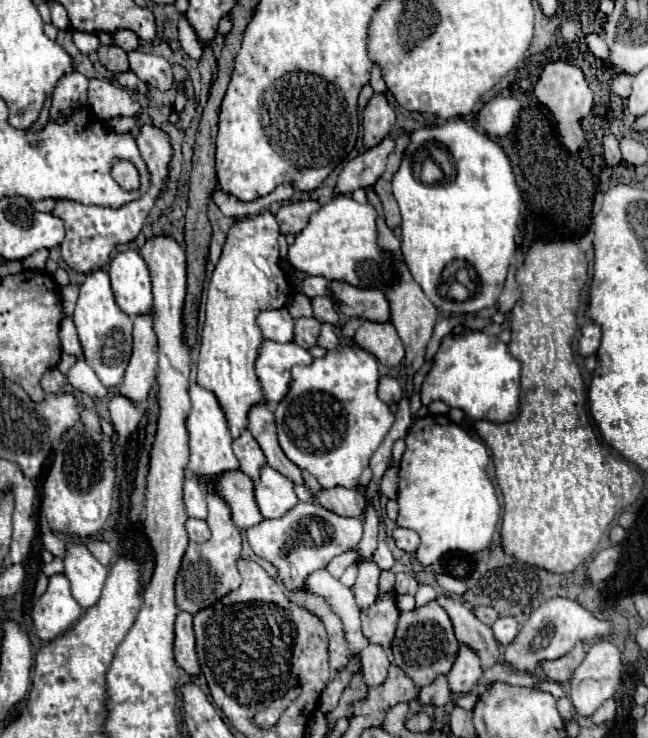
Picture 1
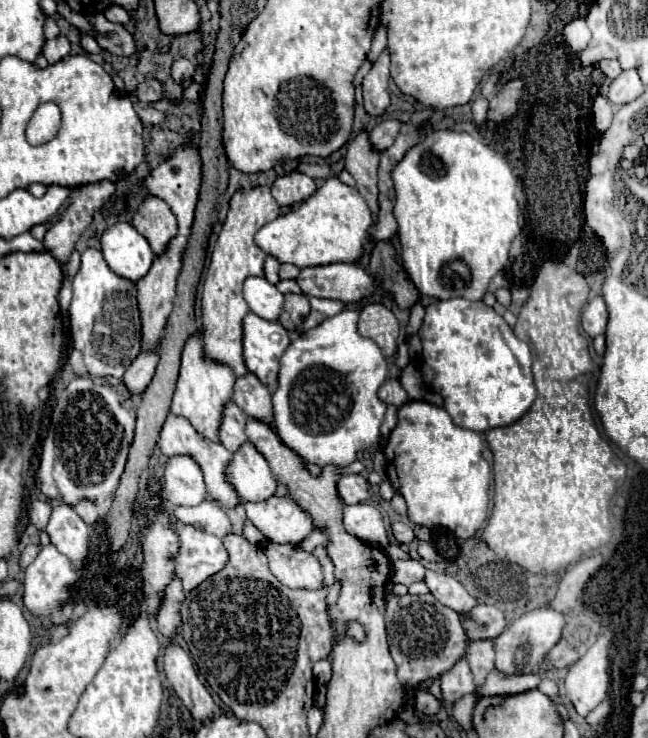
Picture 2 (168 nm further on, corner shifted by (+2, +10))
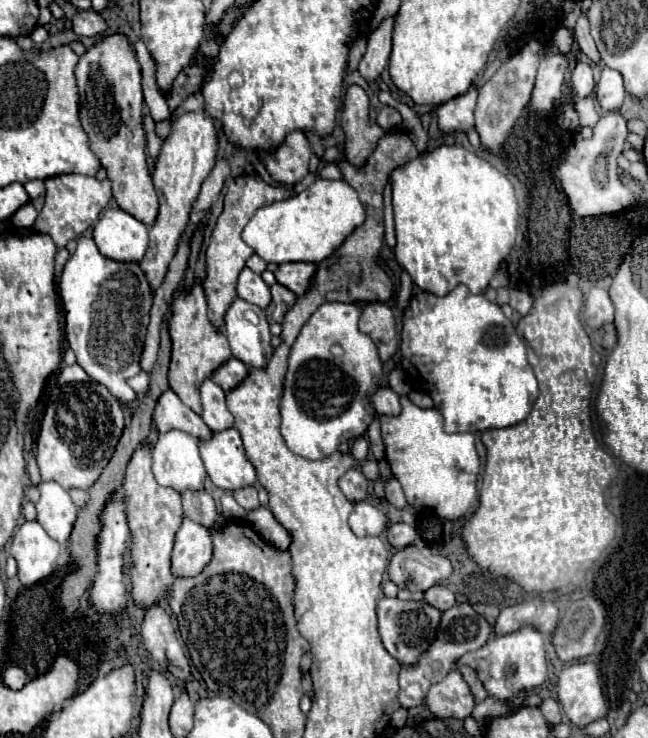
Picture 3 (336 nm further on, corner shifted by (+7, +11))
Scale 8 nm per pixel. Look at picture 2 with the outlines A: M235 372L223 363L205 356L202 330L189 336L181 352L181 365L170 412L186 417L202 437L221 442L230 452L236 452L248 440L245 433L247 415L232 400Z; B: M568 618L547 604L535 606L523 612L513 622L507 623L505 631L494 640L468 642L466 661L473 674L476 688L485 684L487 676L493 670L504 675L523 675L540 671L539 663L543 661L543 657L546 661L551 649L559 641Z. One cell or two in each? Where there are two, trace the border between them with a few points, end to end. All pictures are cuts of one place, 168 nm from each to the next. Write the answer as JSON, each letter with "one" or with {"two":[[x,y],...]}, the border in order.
{"A":{"two":[[232,400],[229,400],[222,408],[220,425],[218,427],[219,441]]},"B":{"two":[[494,640],[493,663],[495,669]]}}

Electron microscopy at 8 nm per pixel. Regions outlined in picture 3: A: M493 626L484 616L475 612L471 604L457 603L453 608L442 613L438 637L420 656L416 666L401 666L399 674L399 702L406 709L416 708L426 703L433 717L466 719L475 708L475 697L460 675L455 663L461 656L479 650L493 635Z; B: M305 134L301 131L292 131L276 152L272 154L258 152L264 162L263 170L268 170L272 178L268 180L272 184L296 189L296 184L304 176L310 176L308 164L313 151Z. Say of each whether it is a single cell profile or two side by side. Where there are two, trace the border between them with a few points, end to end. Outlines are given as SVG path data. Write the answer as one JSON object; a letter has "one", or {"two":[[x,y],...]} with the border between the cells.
{"A":{"two":[[455,668],[427,690],[425,702]]},"B":"one"}

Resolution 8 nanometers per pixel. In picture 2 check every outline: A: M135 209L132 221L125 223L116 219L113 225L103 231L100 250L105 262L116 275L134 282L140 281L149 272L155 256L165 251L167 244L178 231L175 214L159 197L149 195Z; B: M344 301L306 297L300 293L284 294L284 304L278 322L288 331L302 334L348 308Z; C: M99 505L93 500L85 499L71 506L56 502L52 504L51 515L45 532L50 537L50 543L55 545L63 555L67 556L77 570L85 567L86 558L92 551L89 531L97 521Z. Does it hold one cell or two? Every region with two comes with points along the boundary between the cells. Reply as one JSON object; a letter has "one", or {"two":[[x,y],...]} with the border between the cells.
{"A":{"two":[[130,222],[148,242],[150,249],[155,255]]},"B":{"two":[[310,298],[308,314],[294,330]]},"C":{"two":[[74,506],[73,508],[76,513],[91,527]]}}

